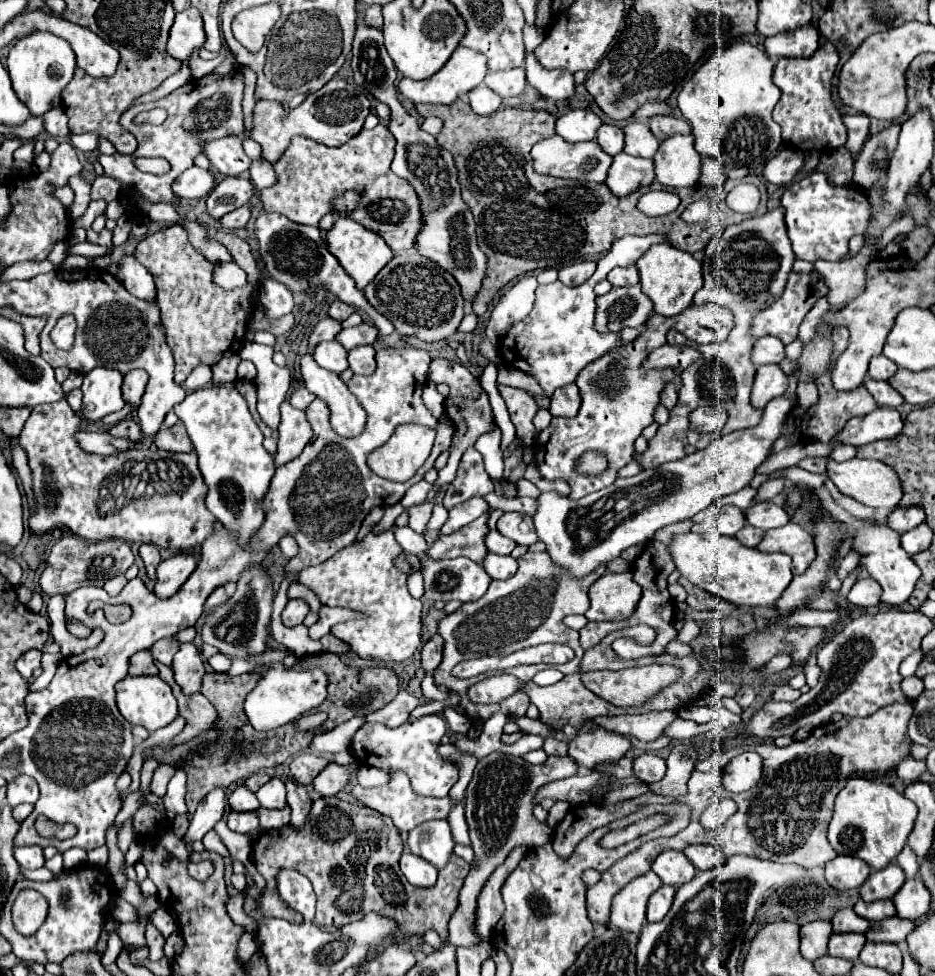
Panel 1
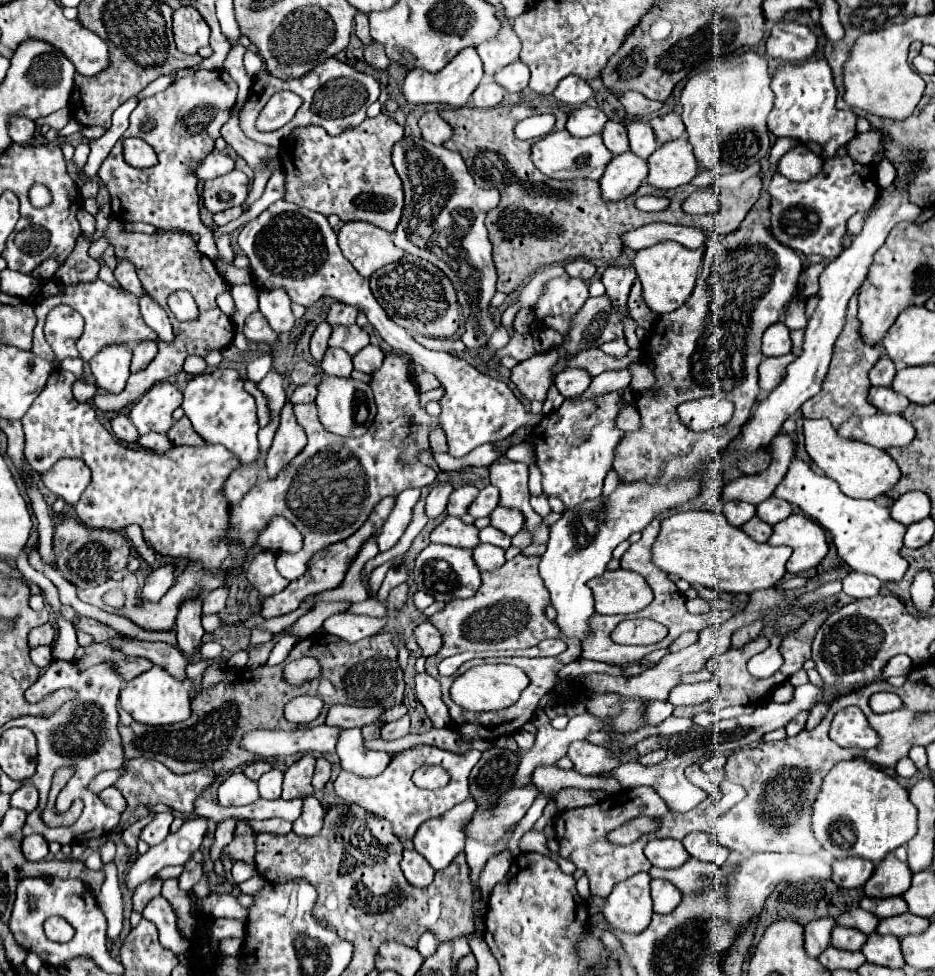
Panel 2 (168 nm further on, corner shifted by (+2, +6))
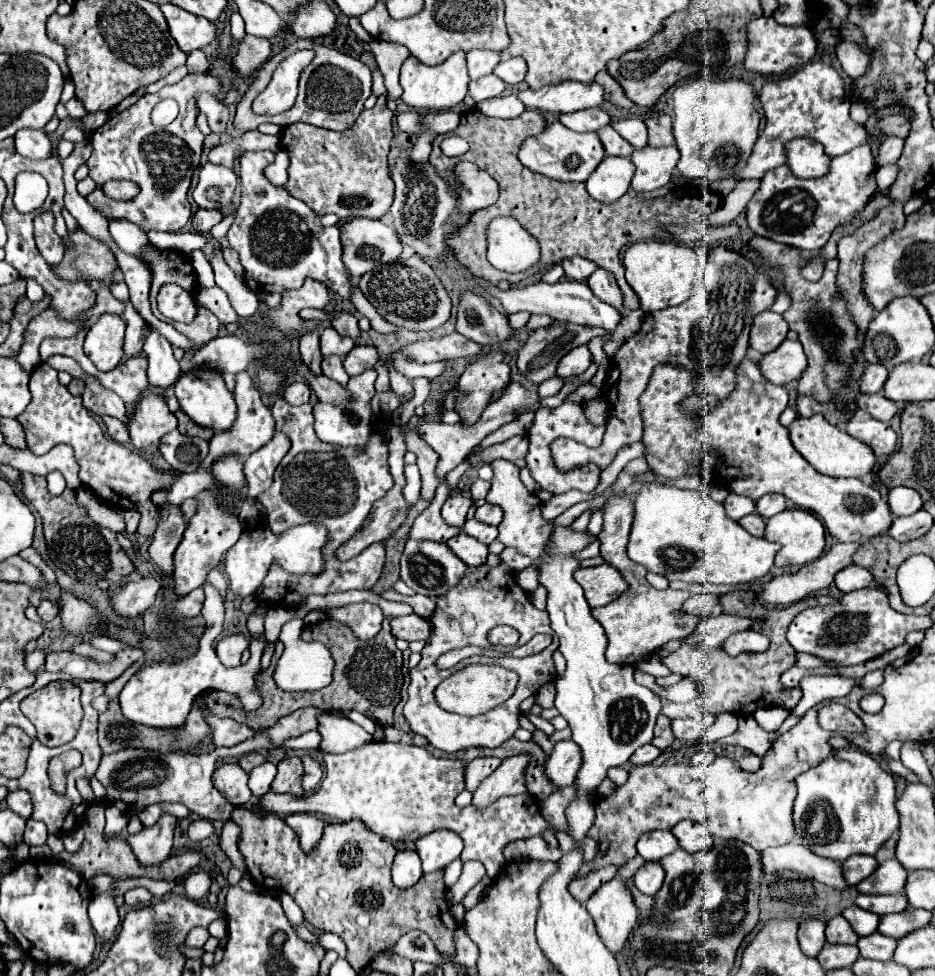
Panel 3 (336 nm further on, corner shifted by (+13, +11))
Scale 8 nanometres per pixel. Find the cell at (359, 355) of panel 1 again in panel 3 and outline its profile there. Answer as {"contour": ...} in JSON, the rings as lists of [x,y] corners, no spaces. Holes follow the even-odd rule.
{"contour":[[[356,345],[346,357],[344,357],[344,369],[348,375],[358,375],[366,369],[372,369],[374,363],[378,361],[376,347],[372,345]]]}

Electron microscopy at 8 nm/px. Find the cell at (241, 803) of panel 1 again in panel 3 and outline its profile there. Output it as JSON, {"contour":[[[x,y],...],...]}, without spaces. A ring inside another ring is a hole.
{"contour":[[[224,763],[214,771],[214,787],[236,807],[250,801],[252,793],[248,789],[248,773],[240,769],[238,763]]]}

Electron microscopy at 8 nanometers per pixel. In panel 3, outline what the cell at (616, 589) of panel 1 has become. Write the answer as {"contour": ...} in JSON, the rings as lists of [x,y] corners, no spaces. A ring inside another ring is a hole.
{"contour":[[[602,563],[598,567],[586,567],[578,569],[574,573],[574,579],[582,585],[588,605],[590,607],[602,607],[618,599],[624,591],[628,591],[628,583],[622,579],[620,571],[616,571],[612,565]]]}

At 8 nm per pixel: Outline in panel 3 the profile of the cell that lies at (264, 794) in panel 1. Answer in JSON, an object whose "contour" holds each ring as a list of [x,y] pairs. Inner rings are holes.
{"contour":[[[266,761],[260,767],[254,767],[250,771],[250,781],[248,781],[248,787],[250,787],[252,795],[260,797],[260,795],[268,793],[270,791],[270,783],[274,781],[274,777],[276,777],[276,765],[274,763]]]}

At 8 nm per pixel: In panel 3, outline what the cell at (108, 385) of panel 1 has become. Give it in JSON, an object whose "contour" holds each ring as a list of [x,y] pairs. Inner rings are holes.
{"contour":[[[102,315],[86,333],[84,353],[100,371],[112,371],[120,359],[126,323],[114,315]]]}

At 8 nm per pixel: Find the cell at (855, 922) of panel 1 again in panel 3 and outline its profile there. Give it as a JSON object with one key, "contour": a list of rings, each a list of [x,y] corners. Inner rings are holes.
{"contour":[[[856,905],[844,909],[844,911],[842,911],[842,917],[852,925],[852,929],[854,929],[860,937],[872,935],[872,933],[876,931],[876,927],[878,927],[878,921],[880,921],[880,917],[878,917],[876,913],[864,911],[864,909],[856,907]]]}

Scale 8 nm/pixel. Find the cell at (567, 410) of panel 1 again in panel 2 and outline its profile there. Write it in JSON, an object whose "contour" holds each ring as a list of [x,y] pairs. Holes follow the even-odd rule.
{"contour":[[[565,368],[555,376],[555,386],[565,398],[583,394],[591,384],[591,376],[583,368]]]}

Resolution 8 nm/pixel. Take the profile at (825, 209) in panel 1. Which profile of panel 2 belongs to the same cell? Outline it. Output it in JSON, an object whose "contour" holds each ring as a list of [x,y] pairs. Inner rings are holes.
{"contour":[[[837,156],[825,160],[823,172],[809,182],[791,182],[783,174],[775,174],[769,184],[771,194],[771,232],[781,242],[803,254],[819,254],[823,258],[835,258],[841,252],[841,238],[847,230],[847,220],[871,208],[879,196],[879,184],[875,180],[873,166],[855,164],[849,156]]]}

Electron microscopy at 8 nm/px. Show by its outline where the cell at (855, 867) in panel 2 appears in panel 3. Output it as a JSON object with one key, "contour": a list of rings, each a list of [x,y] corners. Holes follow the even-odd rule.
{"contour":[[[852,855],[840,867],[842,867],[846,883],[858,885],[862,879],[866,879],[878,867],[878,861],[870,855]]]}

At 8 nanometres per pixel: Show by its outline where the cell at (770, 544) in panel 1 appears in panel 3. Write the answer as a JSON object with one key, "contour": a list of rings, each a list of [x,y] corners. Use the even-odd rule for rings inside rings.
{"contour":[[[786,509],[766,519],[764,539],[782,545],[776,567],[806,565],[824,551],[824,525],[810,511]]]}

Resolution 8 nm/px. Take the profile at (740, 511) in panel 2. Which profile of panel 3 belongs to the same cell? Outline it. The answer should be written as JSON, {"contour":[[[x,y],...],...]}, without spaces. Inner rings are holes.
{"contour":[[[730,493],[724,501],[724,507],[726,507],[726,515],[734,521],[742,519],[744,515],[750,515],[754,511],[754,501],[748,499],[748,497],[740,497],[736,493]]]}

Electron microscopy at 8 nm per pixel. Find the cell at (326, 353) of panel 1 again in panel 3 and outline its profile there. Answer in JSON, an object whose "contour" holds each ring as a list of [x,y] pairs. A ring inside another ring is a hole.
{"contour":[[[330,355],[330,357],[324,357],[322,359],[322,373],[334,381],[338,381],[340,385],[344,385],[348,381],[348,373],[344,371],[342,367],[342,359],[336,357],[336,355]]]}

